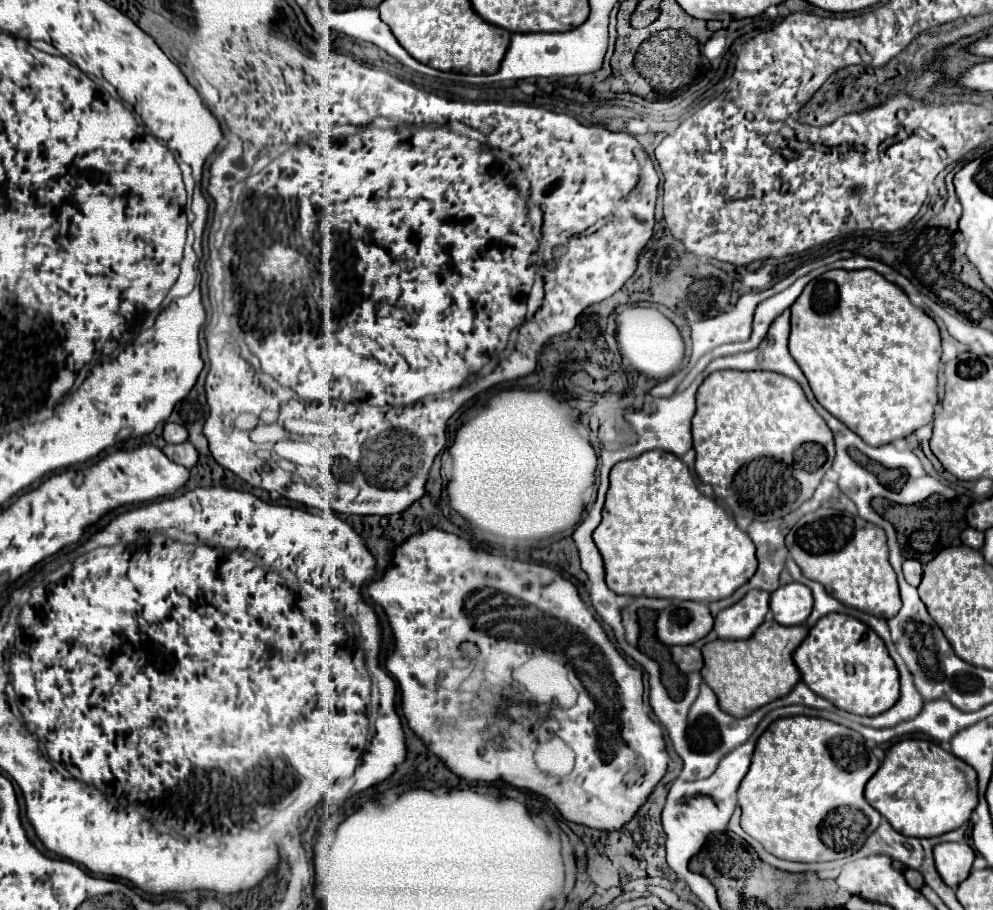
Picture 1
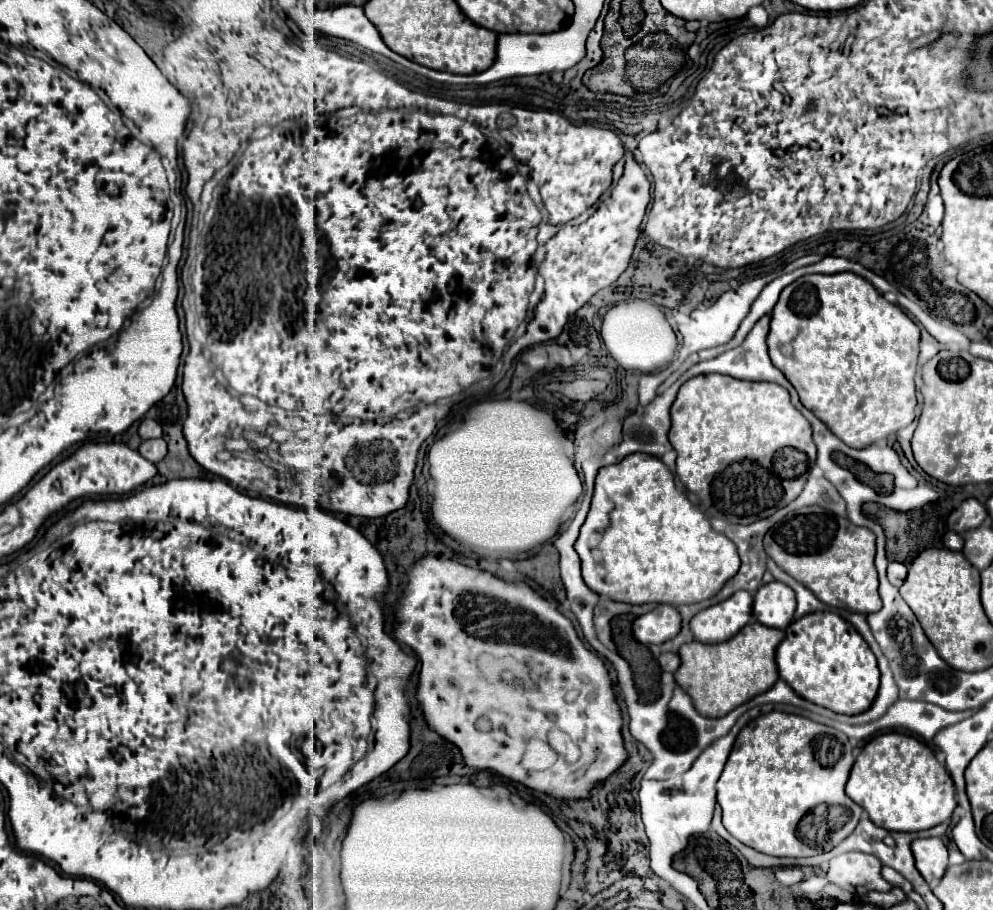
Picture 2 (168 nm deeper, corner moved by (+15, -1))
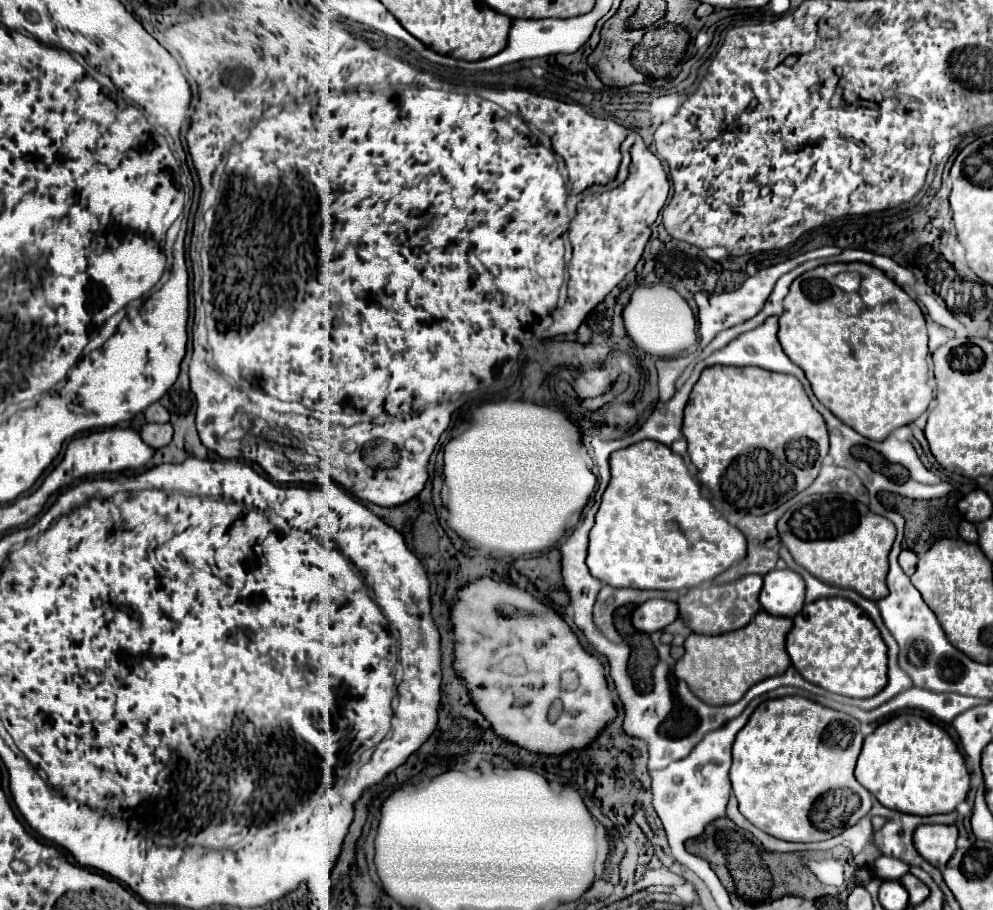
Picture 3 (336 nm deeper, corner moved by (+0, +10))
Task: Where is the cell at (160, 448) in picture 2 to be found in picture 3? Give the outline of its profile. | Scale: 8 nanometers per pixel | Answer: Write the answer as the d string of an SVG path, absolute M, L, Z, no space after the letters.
M146 424L140 434L142 434L142 440L148 446L158 450L158 448L166 446L172 440L174 430L172 430L172 424Z

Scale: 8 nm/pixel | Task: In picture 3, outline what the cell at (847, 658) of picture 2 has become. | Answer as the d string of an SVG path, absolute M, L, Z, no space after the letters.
M820 598L794 618L786 650L794 668L812 684L850 698L872 698L886 684L886 644L872 620L846 598Z

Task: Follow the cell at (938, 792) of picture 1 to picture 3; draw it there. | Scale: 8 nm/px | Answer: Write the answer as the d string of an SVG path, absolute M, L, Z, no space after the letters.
M900 714L880 724L864 738L864 748L856 766L856 780L876 796L876 800L904 814L948 814L964 802L970 776L964 766L964 756L948 736L948 732L914 714Z

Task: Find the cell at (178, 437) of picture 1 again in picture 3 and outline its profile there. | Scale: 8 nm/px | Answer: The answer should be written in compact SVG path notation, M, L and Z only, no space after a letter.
M158 402L152 404L152 406L148 406L144 414L146 414L146 420L148 420L148 422L168 422L168 420L170 420L168 410L166 410L164 406L160 406Z

